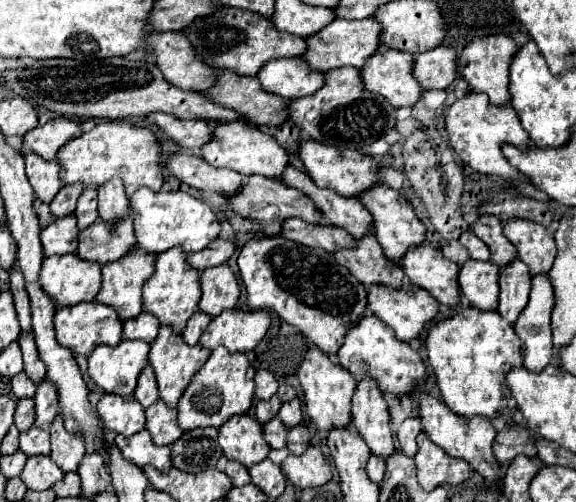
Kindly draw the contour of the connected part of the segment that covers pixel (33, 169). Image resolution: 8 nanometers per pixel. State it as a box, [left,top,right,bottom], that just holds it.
[25,153,63,203]

